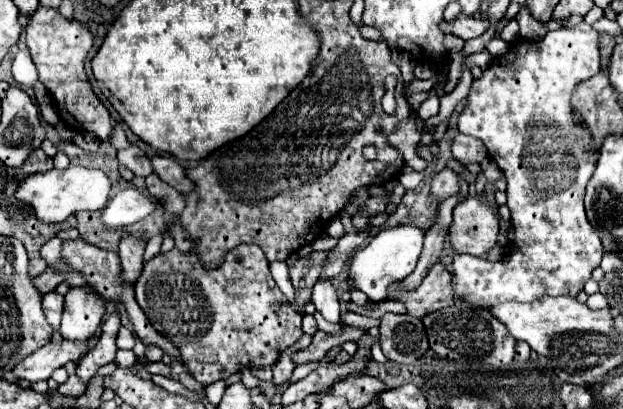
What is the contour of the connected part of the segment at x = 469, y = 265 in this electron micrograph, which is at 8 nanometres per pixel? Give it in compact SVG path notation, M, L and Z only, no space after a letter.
M580 23L572 29L548 31L538 41L512 43L508 53L500 59L494 59L492 65L482 73L482 77L472 83L468 105L458 119L458 129L460 133L478 137L486 145L490 157L504 171L508 181L506 195L508 209L512 213L510 223L514 229L514 239L510 243L506 261L488 261L466 253L454 253L452 287L460 301L480 307L492 307L508 299L530 303L544 295L576 297L582 291L584 283L590 279L592 271L600 265L604 249L584 213L584 189L594 173L596 161L592 157L588 131L576 123L570 109L570 95L574 91L574 85L596 75L598 71L598 33L590 25Z

